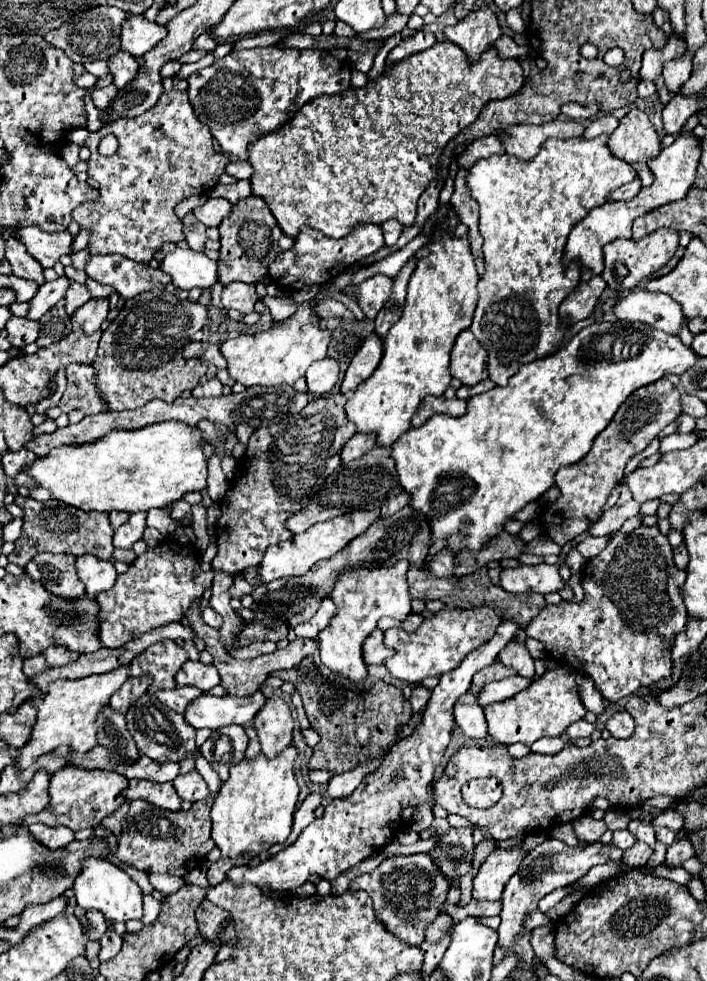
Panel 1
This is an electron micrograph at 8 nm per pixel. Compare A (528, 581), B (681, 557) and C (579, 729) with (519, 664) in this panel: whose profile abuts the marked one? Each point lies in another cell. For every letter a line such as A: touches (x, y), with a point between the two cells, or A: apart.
A: apart
B: apart
C: apart

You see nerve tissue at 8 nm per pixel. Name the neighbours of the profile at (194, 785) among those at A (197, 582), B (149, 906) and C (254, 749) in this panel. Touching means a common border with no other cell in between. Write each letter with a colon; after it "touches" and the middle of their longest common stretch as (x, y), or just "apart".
A: apart
B: apart
C: apart

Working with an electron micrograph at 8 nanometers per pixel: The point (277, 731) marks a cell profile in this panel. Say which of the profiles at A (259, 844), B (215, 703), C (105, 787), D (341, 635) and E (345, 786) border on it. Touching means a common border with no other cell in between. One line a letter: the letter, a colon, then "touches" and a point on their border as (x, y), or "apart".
A: touches (277, 753)
B: touches (260, 709)
C: apart
D: apart
E: apart

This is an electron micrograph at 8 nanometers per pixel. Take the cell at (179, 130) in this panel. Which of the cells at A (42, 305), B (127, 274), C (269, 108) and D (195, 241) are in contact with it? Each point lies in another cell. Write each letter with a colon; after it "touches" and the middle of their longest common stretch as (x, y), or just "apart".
A: apart
B: touches (122, 255)
C: touches (199, 117)
D: touches (182, 230)

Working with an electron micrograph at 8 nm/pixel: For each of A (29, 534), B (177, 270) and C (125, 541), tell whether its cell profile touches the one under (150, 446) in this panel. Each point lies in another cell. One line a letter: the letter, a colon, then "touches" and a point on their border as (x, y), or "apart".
A: touches (77, 507)
B: apart
C: touches (138, 511)

